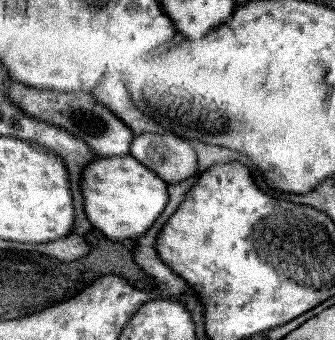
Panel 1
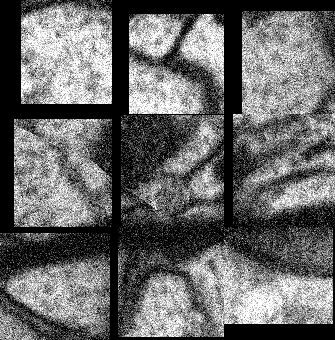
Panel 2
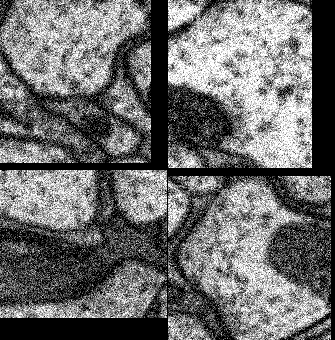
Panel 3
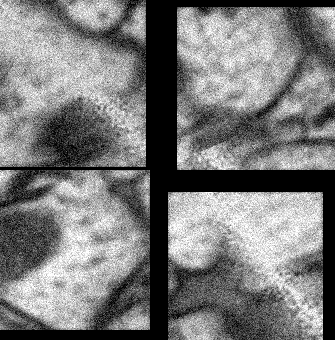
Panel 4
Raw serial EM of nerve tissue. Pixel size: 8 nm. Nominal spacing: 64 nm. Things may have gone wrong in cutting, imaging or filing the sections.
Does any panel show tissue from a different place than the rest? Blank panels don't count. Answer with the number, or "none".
none

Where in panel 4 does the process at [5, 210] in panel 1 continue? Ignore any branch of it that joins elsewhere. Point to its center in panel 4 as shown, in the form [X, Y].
[275, 211]

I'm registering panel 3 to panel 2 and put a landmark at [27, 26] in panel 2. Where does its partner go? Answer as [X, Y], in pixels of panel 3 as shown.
[295, 16]

